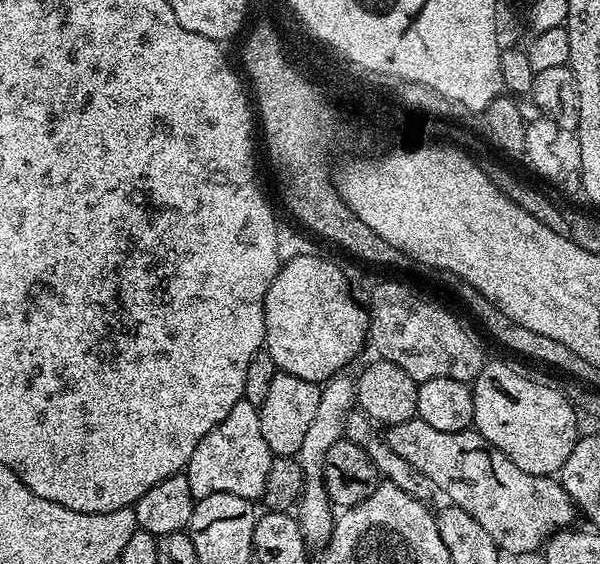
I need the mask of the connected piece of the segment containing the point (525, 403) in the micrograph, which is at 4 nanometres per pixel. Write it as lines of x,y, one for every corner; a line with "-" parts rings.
493,359
486,360
477,378
472,381
471,388
477,402
477,414
473,417
472,428
481,433
487,443
503,451
503,455
507,455
507,459
511,459
515,467
520,467
531,475
547,477
560,474
563,463
567,463
567,455
571,455
579,436
579,413
560,388
552,389
551,386
512,369
507,362

